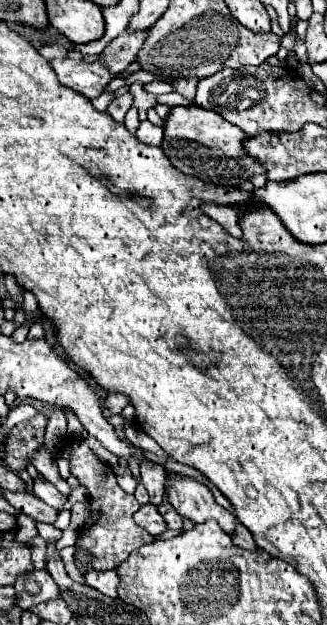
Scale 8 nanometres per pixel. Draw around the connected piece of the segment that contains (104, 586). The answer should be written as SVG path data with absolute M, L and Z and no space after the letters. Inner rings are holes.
M89 569L85 571L85 581L87 585L91 585L93 589L101 591L103 595L107 597L117 597L117 587L121 583L119 575L115 569L109 569L109 571L97 571L97 569Z

